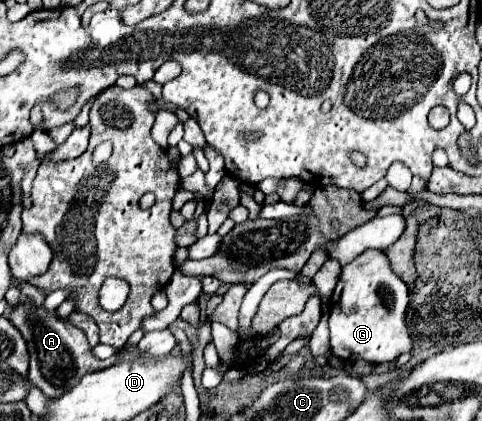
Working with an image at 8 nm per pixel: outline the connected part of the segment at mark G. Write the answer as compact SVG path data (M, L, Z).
M369 249L343 267L339 283L335 287L329 329L331 329L331 353L343 361L363 359L369 363L387 363L401 353L411 351L411 337L405 325L405 309L409 303L407 285L391 271L387 257Z

